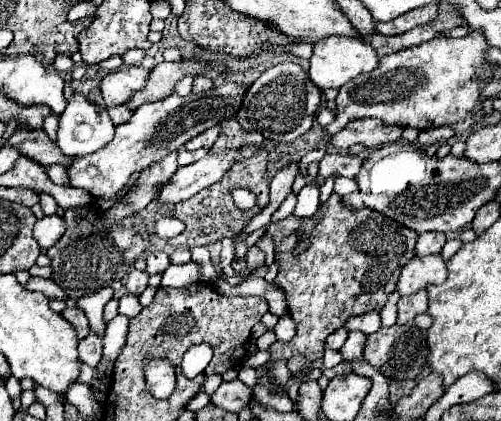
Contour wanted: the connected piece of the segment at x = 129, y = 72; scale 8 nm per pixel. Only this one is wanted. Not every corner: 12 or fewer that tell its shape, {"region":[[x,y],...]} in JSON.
{"region":[[136,65],[108,73],[100,85],[106,107],[126,103],[146,85]]}

